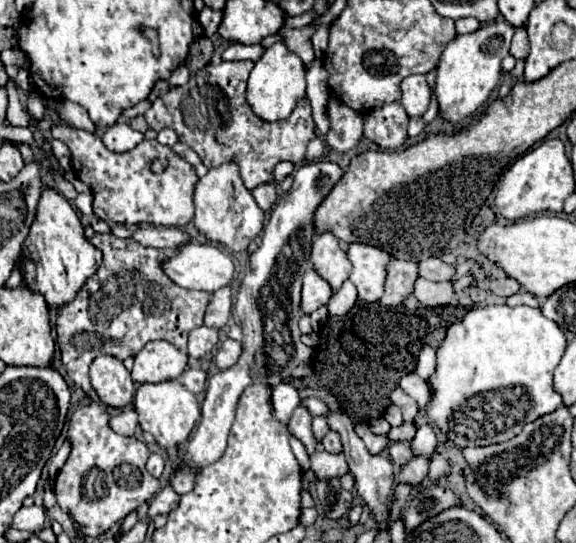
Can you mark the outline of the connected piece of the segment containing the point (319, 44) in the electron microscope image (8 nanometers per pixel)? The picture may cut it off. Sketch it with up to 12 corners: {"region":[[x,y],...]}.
{"region":[[324,24],[312,36],[316,56],[326,50],[330,24]]}

